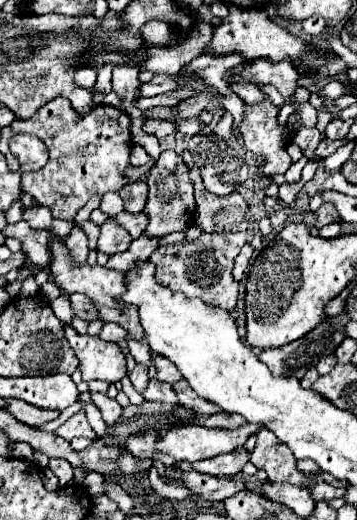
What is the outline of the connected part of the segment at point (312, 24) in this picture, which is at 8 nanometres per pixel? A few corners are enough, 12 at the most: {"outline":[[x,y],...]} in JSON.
{"outline":[[319,17],[305,19],[303,31],[317,37],[325,31]]}

